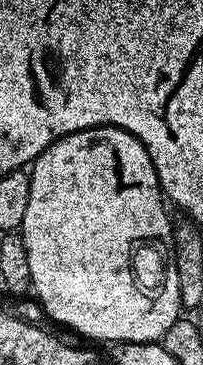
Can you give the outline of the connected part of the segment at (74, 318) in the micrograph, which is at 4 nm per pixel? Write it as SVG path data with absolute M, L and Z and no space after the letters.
M91 126L85 130L79 130L73 134L62 136L54 144L50 144L44 151L36 157L36 161L30 166L30 200L26 204L26 214L22 219L22 224L18 229L18 233L26 244L26 257L30 260L30 276L32 277L32 290L34 294L40 297L40 302L44 305L44 310L56 322L61 322L64 326L69 326L72 330L77 330L84 338L93 338L96 342L109 342L115 344L117 342L160 342L166 332L170 332L170 328L176 323L178 315L181 313L182 307L180 303L180 294L178 286L178 272L175 266L174 256L174 223L168 219L169 207L166 205L164 191L160 189L160 181L158 180L158 172L154 168L154 164L150 160L148 150L138 141L130 132L126 132L117 126Z

